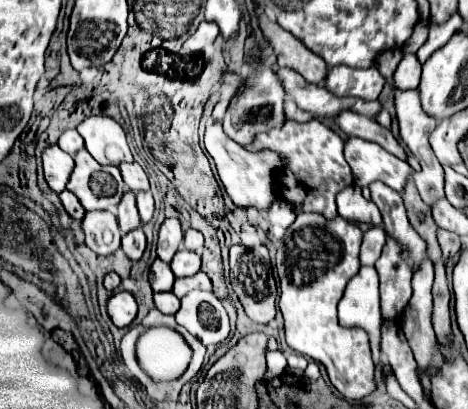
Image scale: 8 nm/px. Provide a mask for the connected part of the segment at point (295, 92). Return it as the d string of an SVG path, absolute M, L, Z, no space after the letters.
M276 67L276 73L280 75L284 83L284 91L296 101L298 107L310 111L316 117L336 117L340 109L352 109L356 113L364 113L374 117L382 107L378 101L366 103L362 99L340 99L332 95L328 89L320 85L312 85L304 81L298 71L288 69L288 67Z

